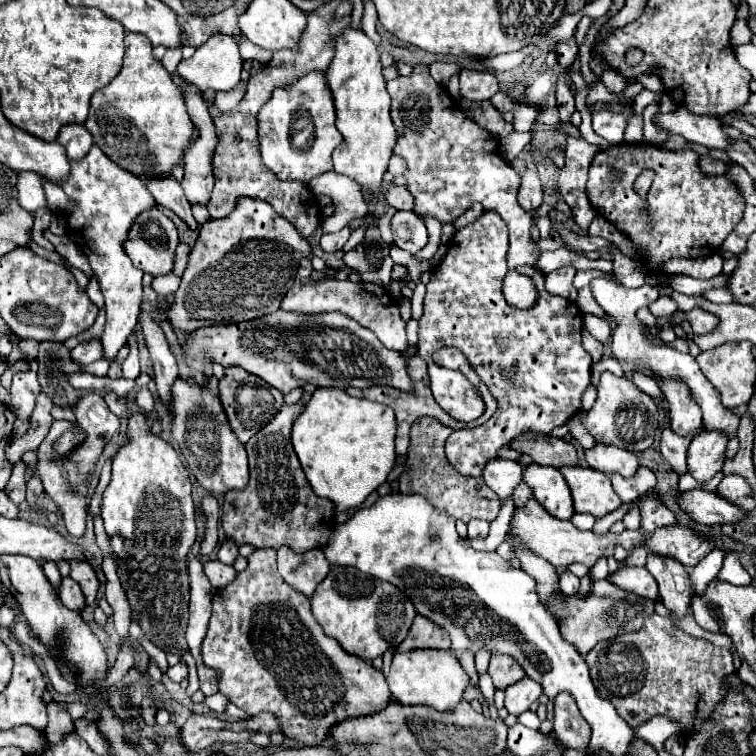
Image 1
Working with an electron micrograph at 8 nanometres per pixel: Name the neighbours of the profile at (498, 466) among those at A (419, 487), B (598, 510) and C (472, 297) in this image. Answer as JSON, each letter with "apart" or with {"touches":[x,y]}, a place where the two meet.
{"A":{"touches":[490,488]},"B":"apart","C":{"touches":[487,463]}}

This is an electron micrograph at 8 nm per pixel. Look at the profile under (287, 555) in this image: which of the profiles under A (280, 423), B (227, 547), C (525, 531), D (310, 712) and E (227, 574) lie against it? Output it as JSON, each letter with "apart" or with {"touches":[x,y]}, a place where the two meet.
{"A":{"touches":[296,551]},"B":"apart","C":"apart","D":{"touches":[286,581]},"E":"apart"}

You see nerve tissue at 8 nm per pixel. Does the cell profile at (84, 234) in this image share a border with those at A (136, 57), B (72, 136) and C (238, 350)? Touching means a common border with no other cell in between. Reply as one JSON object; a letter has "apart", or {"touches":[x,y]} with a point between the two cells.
{"A":{"touches":[115,162]},"B":{"touches":[84,155]},"C":"apart"}

